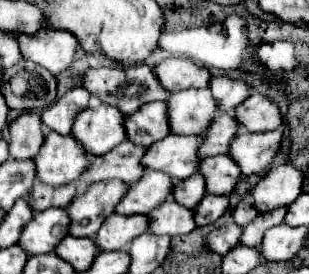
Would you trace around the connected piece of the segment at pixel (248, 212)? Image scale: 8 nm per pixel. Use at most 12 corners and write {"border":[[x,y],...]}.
{"border":[[245,196],[233,208],[233,222],[247,226],[255,214],[251,196]]}

